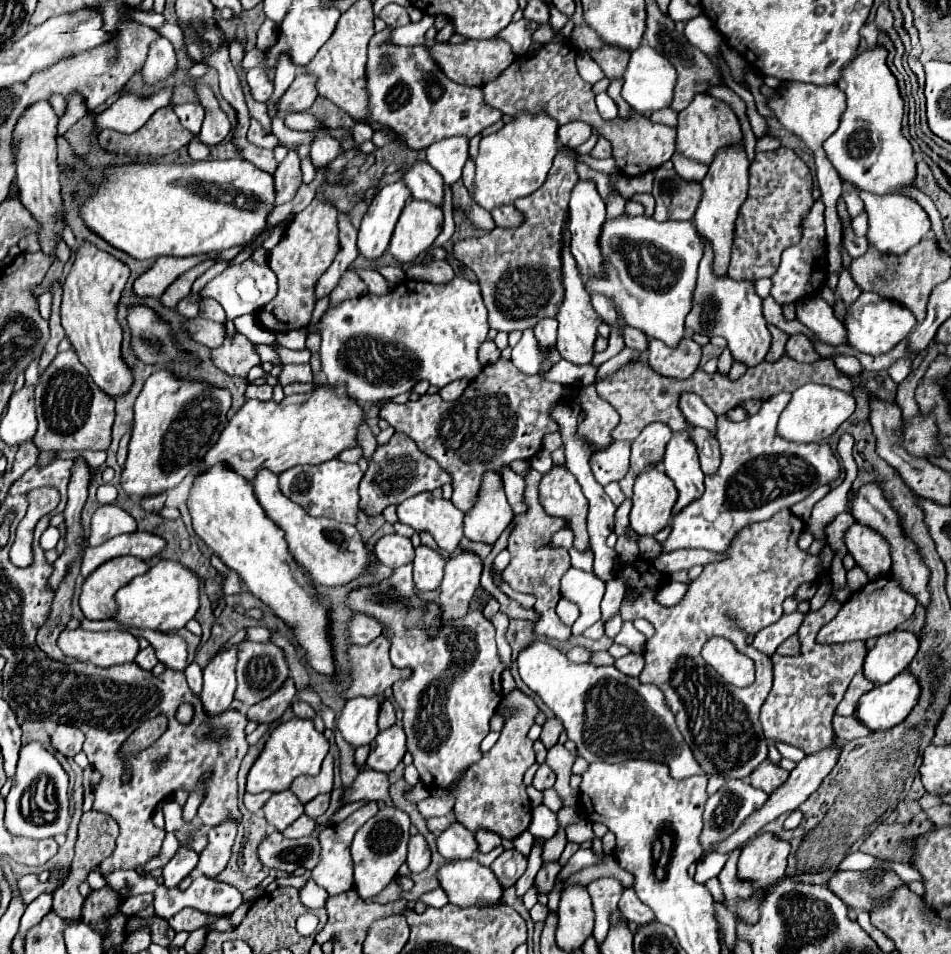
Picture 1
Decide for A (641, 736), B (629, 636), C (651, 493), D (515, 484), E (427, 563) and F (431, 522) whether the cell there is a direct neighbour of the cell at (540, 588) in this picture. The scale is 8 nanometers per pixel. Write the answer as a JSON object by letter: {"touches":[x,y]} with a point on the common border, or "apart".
{"A":{"touches":[547,640]},"B":"apart","C":"apart","D":{"touches":[522,498]},"E":"apart","F":"apart"}

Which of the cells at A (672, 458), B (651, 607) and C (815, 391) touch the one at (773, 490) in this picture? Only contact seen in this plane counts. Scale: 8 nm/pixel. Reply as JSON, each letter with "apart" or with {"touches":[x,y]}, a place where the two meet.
{"A":{"touches":[696,498]},"B":{"touches":[753,523]},"C":{"touches":[787,439]}}

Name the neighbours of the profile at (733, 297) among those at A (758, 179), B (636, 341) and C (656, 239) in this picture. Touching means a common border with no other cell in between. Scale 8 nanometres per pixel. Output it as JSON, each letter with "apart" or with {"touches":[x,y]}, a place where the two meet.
{"A":{"touches":[740,278]},"B":"apart","C":{"touches":[694,286]}}

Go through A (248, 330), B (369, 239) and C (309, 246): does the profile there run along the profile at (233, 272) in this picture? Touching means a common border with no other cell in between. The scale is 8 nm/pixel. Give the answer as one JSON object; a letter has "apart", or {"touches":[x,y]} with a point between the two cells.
{"A":{"touches":[239,316]},"B":"apart","C":{"touches":[277,288]}}

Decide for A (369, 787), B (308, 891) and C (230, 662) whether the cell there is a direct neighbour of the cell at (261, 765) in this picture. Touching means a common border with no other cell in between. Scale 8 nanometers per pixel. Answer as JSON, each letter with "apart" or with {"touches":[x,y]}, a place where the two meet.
{"A":"apart","B":"apart","C":"apart"}

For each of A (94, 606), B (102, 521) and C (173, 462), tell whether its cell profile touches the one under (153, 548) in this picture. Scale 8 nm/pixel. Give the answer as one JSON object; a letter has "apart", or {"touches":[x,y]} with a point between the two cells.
{"A":{"touches":[117,557]},"B":{"touches":[110,538]},"C":"apart"}

